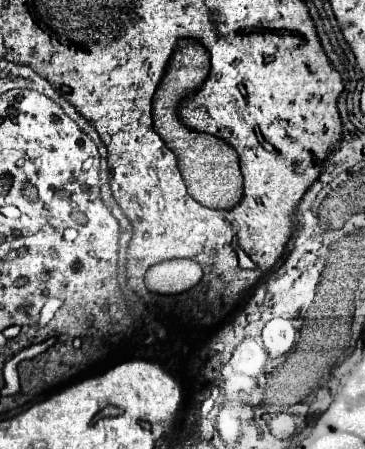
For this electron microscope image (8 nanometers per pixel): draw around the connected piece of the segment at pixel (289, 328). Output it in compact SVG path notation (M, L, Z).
M273 318L271 322L265 324L263 328L263 344L269 352L269 358L277 360L283 358L295 344L295 326L291 324L291 320L285 318Z

